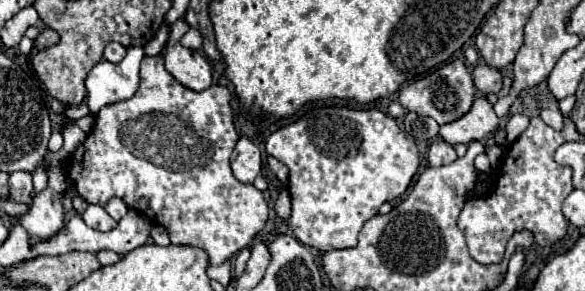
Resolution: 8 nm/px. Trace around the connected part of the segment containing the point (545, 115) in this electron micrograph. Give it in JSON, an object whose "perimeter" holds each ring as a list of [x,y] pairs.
{"perimeter":[[[544,108],[544,110],[540,112],[540,118],[542,118],[548,126],[552,126],[554,130],[560,130],[560,126],[562,126],[562,114],[560,114],[560,110]]]}

